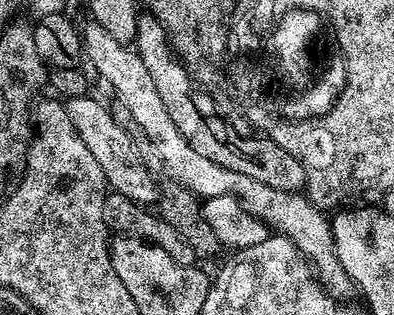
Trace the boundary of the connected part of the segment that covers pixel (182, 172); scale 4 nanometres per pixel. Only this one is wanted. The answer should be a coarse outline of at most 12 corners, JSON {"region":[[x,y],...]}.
{"region":[[97,23],[83,56],[130,108],[165,176],[202,201],[233,196],[334,293],[355,285],[324,211],[187,146],[151,70]]}

